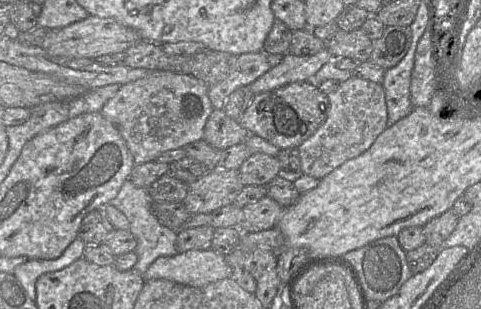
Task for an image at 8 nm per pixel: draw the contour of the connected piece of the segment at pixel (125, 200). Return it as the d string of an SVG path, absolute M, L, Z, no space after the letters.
M130 179L126 180L118 195L109 204L118 208L129 220L130 231L137 239L137 247L134 252L138 260L133 269L144 274L149 266L161 256L174 256L178 253L176 240L178 231L171 230L163 226L152 211L154 199L149 193L149 188L137 187Z

